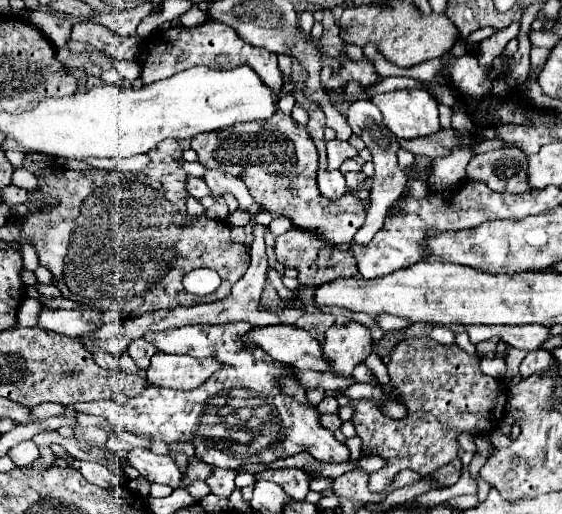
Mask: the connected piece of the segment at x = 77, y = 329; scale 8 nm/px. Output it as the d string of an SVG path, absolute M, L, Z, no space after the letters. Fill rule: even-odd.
M43 309L39 315L39 327L45 331L55 331L67 337L79 337L93 333L101 323L101 311L77 311L77 309Z

